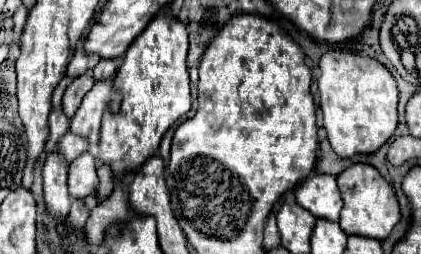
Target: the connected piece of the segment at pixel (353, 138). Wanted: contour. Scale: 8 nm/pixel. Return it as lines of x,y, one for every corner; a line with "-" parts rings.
328,50
322,54
318,68
322,124
334,152
342,158
376,152
398,126
398,86
390,70
374,58
362,58
344,50

